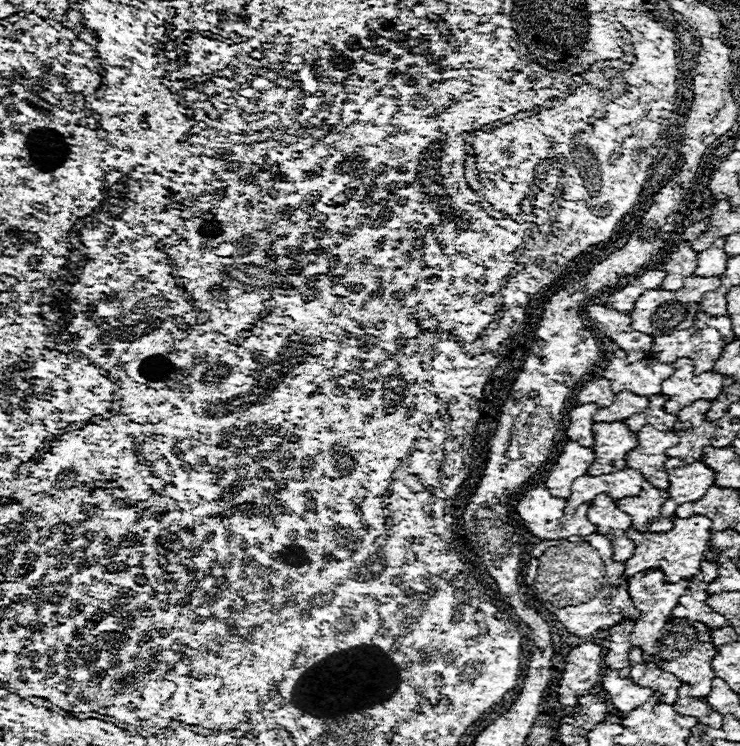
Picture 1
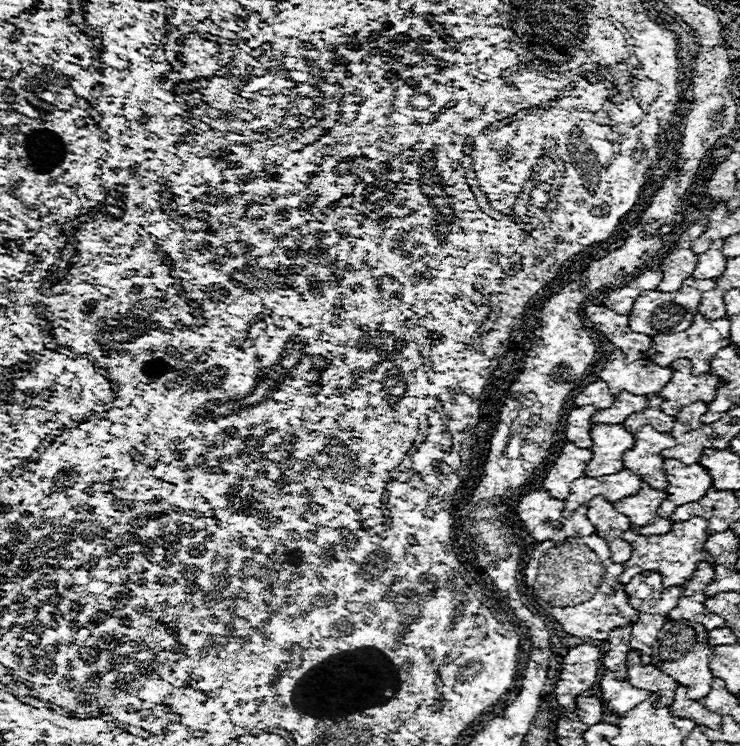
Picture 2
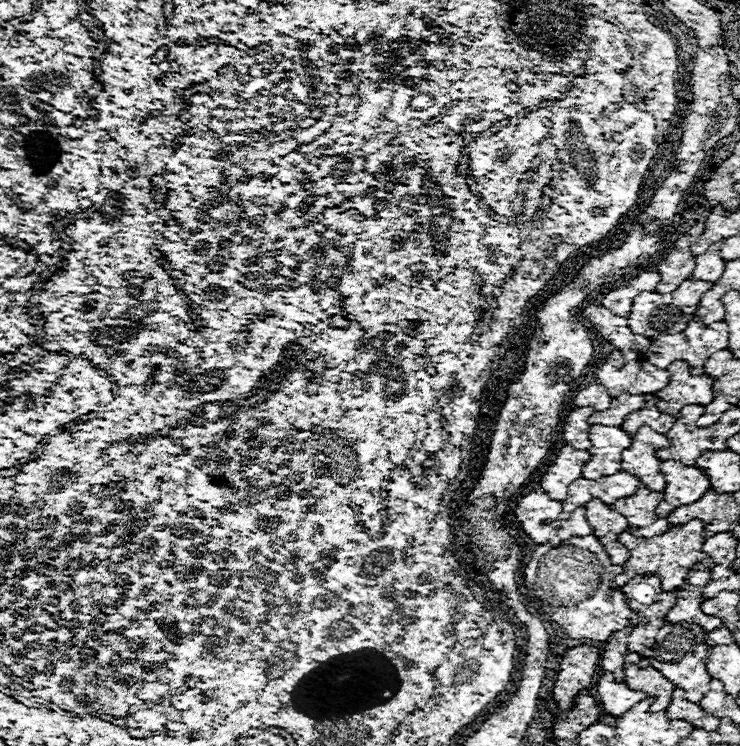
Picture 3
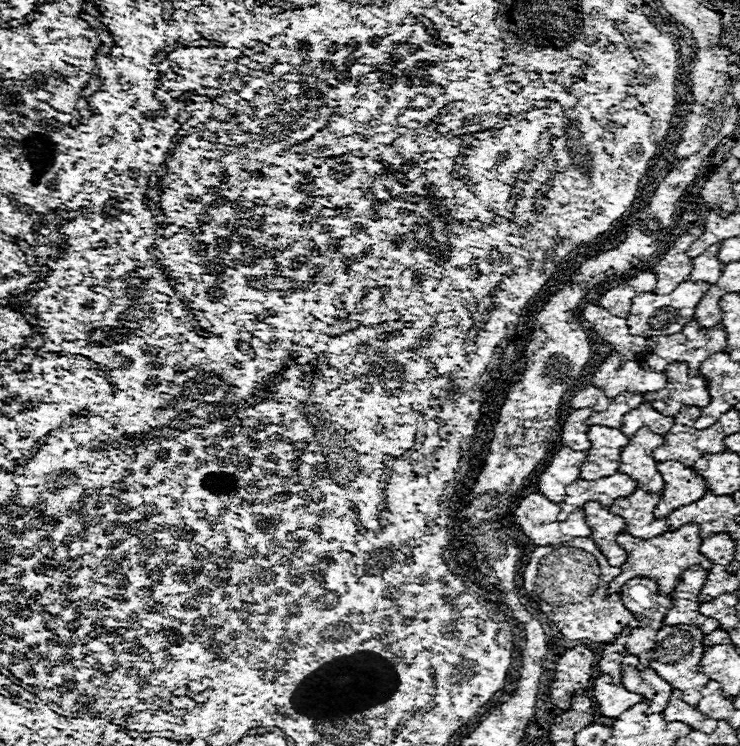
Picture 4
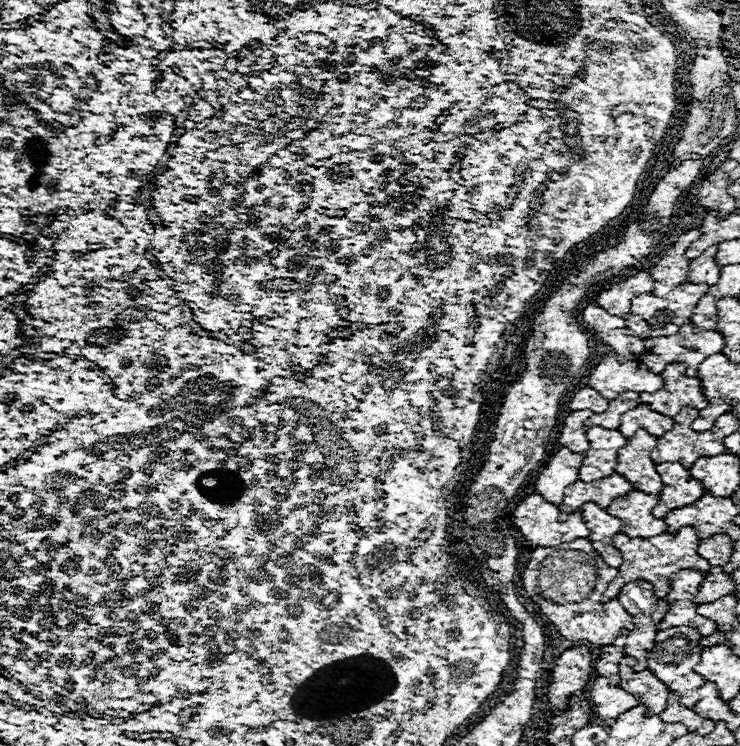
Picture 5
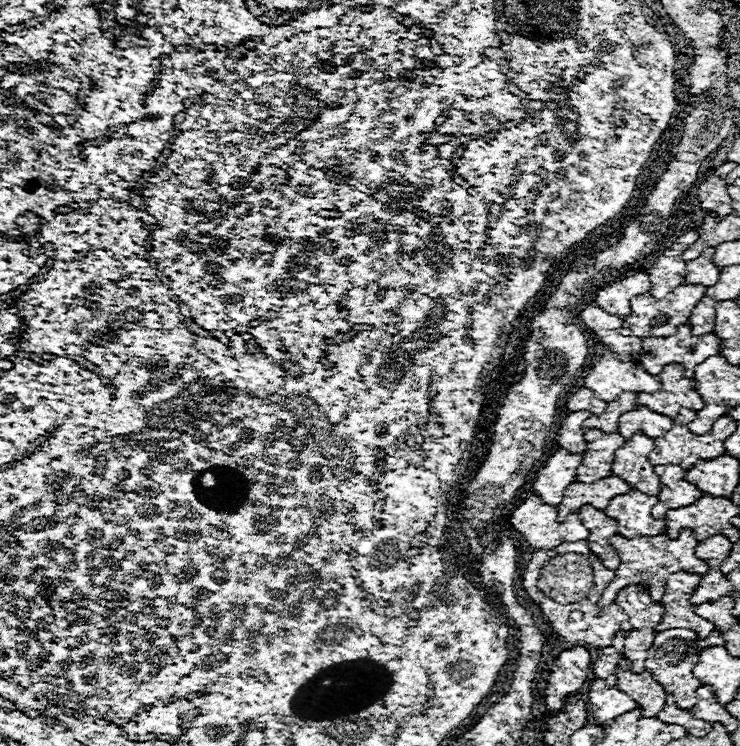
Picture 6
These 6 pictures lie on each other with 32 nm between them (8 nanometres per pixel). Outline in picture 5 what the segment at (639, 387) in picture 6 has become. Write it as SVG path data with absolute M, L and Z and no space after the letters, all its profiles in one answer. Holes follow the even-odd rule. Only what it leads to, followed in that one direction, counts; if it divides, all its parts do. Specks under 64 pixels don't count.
M608 352L600 364L588 376L588 384L606 400L618 398L622 392L658 392L664 382L660 374L648 372L642 362L618 362L612 352Z

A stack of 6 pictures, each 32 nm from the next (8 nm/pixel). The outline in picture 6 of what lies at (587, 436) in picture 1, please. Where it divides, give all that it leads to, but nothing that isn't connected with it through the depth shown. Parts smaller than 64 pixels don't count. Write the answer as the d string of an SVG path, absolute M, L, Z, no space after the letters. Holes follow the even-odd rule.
M572 412L570 416L564 418L560 432L556 436L560 448L568 450L570 454L582 454L586 450L586 442L584 442L584 430L582 430L582 422L586 418L590 418L592 414L588 412Z

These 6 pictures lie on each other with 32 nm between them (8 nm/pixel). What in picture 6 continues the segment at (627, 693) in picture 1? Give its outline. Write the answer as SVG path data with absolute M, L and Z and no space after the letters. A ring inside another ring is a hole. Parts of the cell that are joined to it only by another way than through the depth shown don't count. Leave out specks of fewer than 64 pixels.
M592 680L588 690L588 716L598 724L616 720L624 712L636 708L636 702L616 688L606 688L604 680Z

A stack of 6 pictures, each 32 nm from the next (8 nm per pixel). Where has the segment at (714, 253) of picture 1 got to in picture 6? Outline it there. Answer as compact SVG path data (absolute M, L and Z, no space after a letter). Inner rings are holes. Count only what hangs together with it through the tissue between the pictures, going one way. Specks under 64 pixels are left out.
M708 248L704 254L700 254L700 258L686 262L686 278L684 284L700 284L700 286L714 286L718 282L720 270L714 266L712 262L714 250Z

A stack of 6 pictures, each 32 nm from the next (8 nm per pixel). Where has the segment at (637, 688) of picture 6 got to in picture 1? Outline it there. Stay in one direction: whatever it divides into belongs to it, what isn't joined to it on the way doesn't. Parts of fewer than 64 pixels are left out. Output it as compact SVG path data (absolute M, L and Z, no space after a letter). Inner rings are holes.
M652 662L634 664L630 668L630 680L636 682L638 686L644 686L644 688L650 688L654 692L660 692L662 694L660 702L666 702L666 704L674 704L676 692L682 686L682 682L674 674L668 674L668 672L660 670Z

